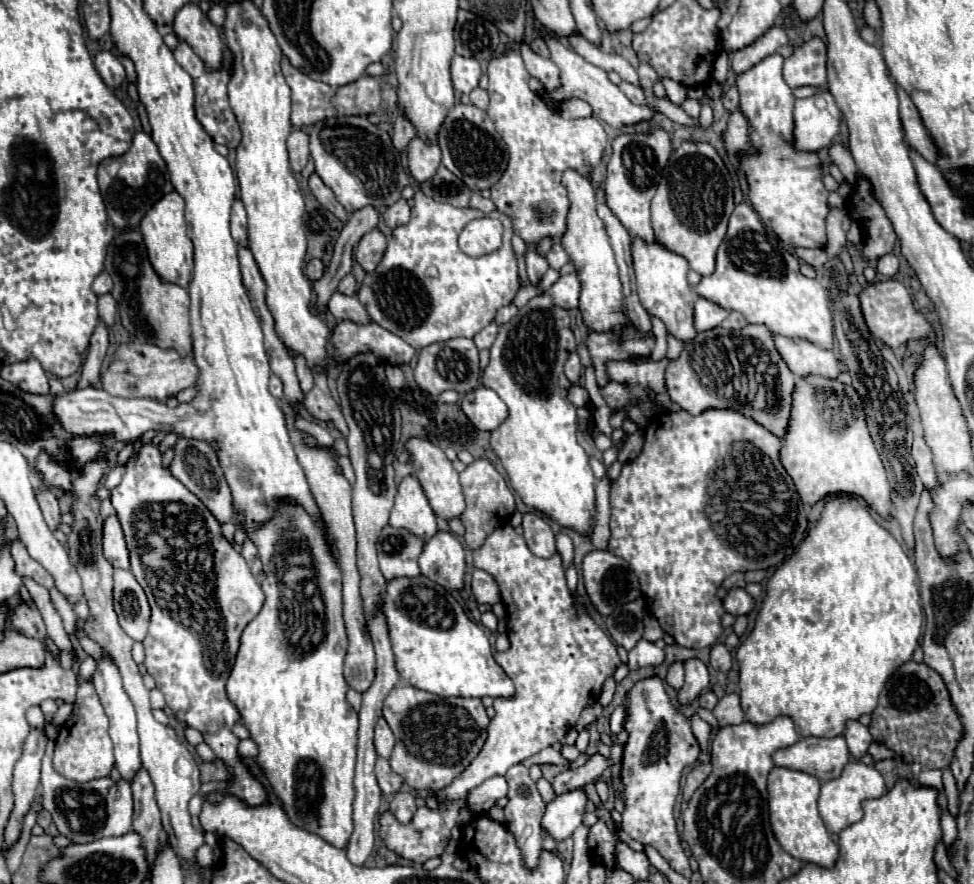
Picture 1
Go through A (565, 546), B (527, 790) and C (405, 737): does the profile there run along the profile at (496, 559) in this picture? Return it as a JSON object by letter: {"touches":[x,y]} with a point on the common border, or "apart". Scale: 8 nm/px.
{"A":{"touches":[561,561]},"B":{"touches":[511,767]},"C":{"touches":[469,763]}}

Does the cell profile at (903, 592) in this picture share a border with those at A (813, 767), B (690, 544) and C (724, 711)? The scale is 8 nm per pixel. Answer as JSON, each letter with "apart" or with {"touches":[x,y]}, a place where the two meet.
{"A":{"touches":[822,737]},"B":{"touches":[796,550]},"C":{"touches":[741,707]}}

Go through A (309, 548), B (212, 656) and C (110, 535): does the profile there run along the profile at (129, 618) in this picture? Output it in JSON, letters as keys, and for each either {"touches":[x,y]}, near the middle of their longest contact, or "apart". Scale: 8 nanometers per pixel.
{"A":"apart","B":{"touches":[147,600]},"C":{"touches":[121,568]}}

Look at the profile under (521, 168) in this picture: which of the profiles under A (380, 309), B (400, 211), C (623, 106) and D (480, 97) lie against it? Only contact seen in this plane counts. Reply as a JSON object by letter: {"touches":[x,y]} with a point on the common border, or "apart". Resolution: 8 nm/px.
{"A":{"touches":[509,218]},"B":"apart","C":{"touches":[599,120]},"D":{"touches":[489,99]}}

